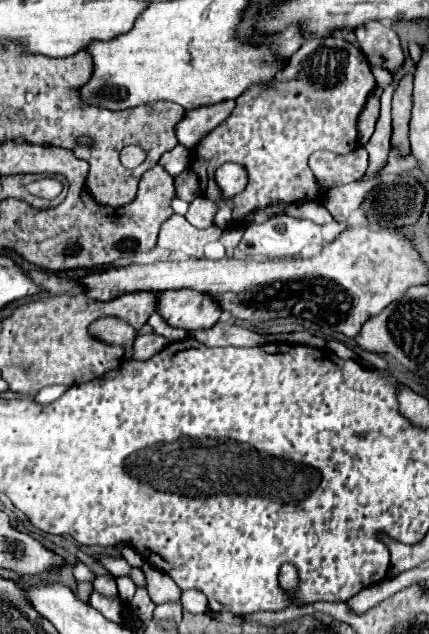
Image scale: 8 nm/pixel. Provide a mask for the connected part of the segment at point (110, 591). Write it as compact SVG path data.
M98 576L94 580L94 590L100 590L100 594L104 594L106 598L118 598L114 576Z

